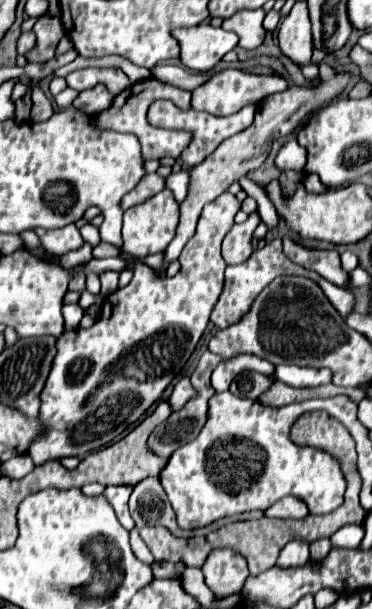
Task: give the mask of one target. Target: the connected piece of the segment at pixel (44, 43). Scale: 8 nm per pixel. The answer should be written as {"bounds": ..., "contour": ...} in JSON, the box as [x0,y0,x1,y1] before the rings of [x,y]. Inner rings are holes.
{"bounds":[25,16,65,62],"contour":[[[41,16],[33,26],[33,32],[37,34],[37,44],[31,52],[25,54],[27,62],[43,62],[53,58],[59,40],[65,36],[61,20],[55,16]]]}

